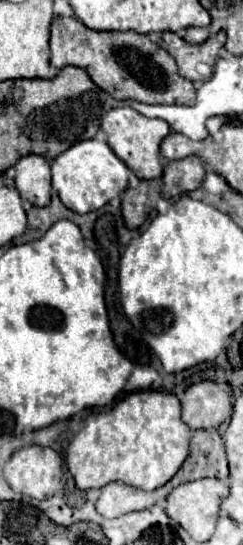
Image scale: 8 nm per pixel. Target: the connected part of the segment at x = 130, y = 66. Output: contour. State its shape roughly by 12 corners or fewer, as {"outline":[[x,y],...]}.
{"outline":[[54,17],[50,63],[114,99],[194,105],[196,87],[136,31]]}

